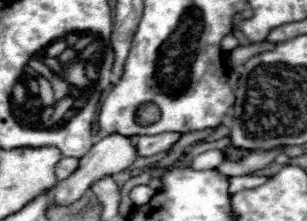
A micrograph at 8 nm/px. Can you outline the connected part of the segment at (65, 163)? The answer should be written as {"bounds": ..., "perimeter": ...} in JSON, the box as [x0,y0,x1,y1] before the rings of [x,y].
{"bounds":[57,158,79,180],"perimeter":[[[61,158],[59,160],[59,164],[57,164],[57,178],[59,180],[65,180],[67,176],[71,176],[75,170],[77,170],[77,166],[79,166],[79,160],[77,158]]]}

